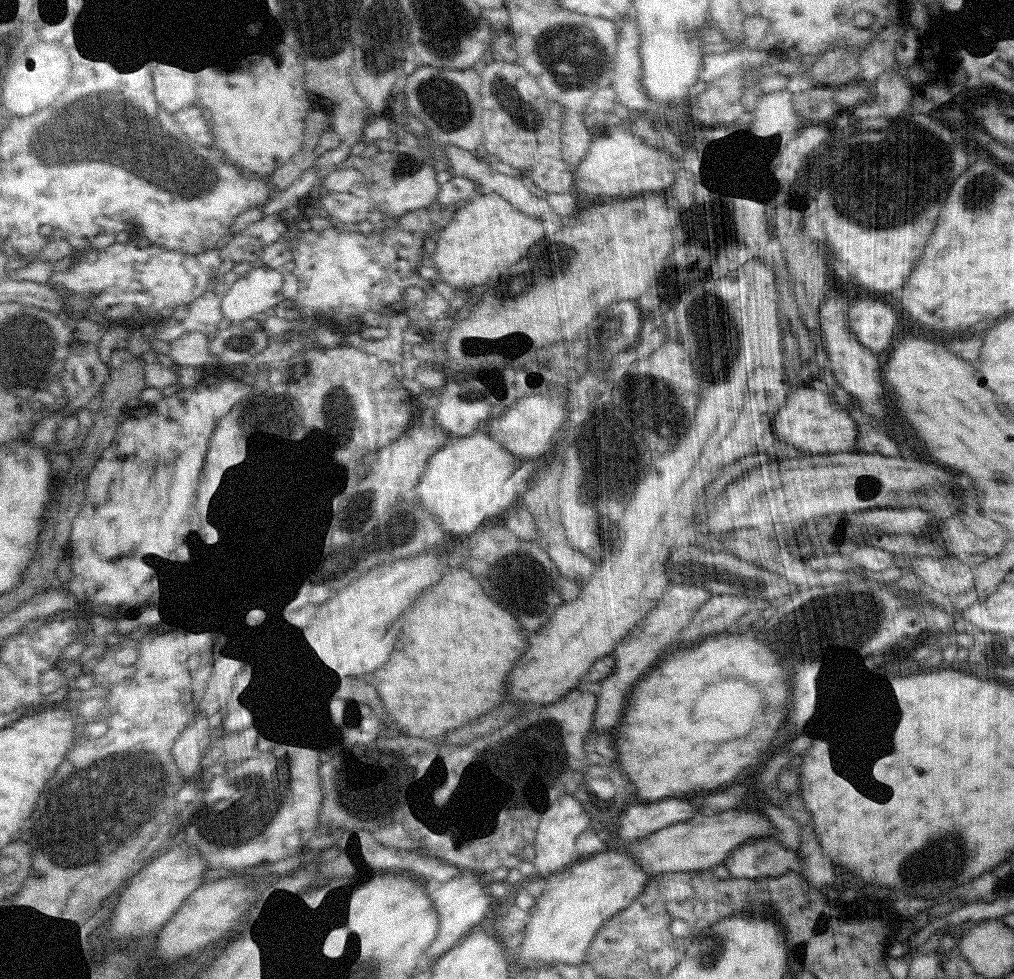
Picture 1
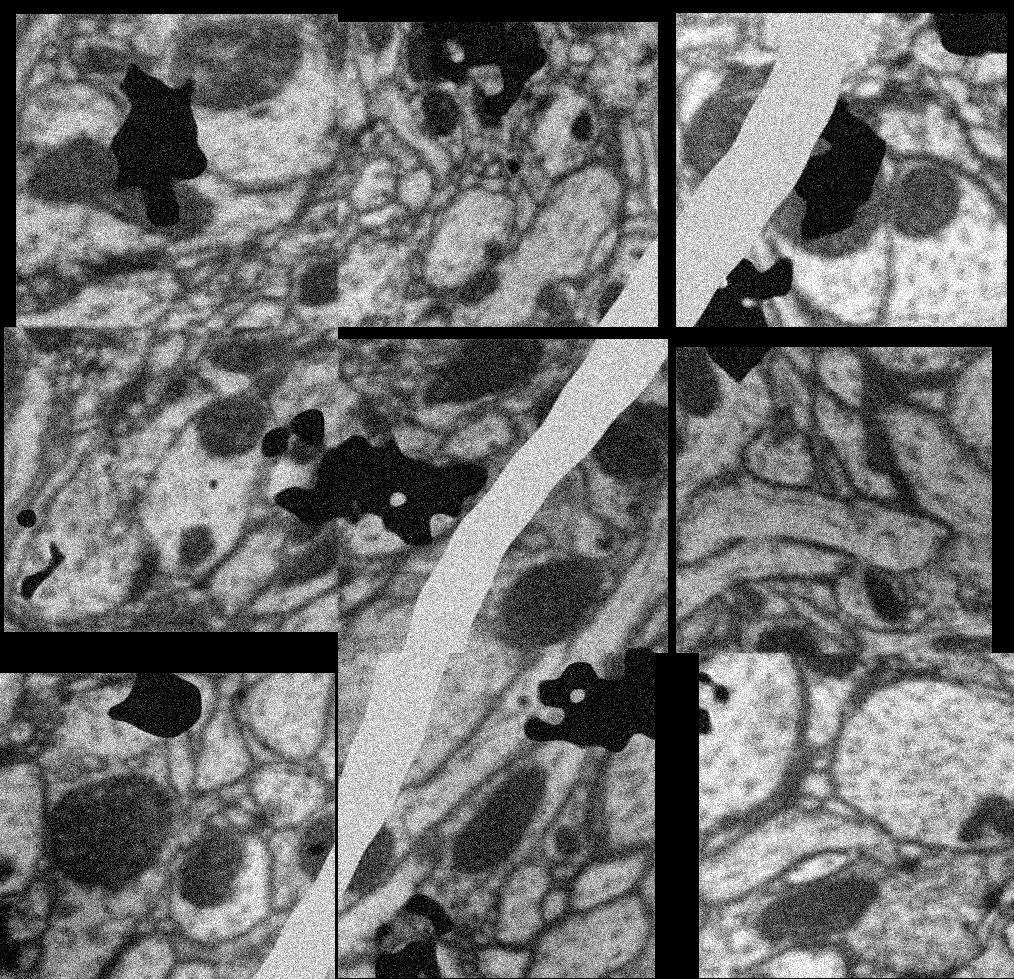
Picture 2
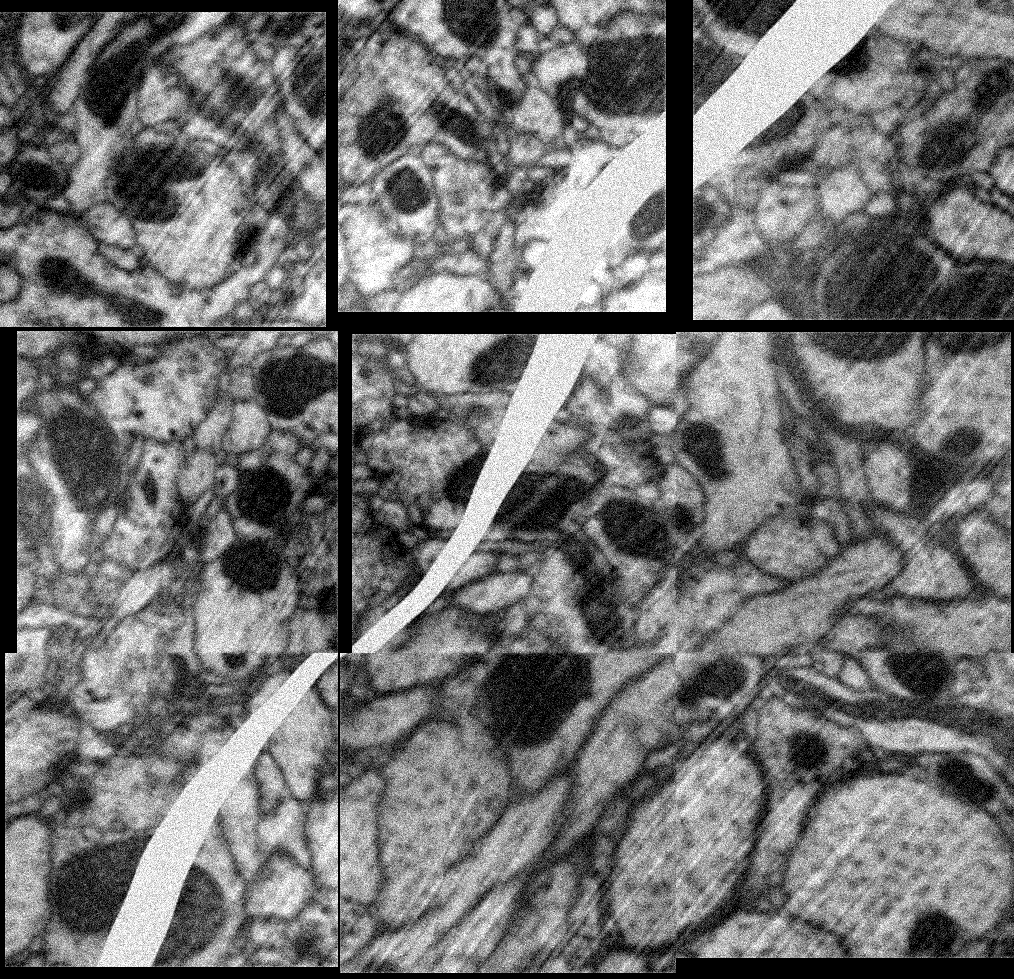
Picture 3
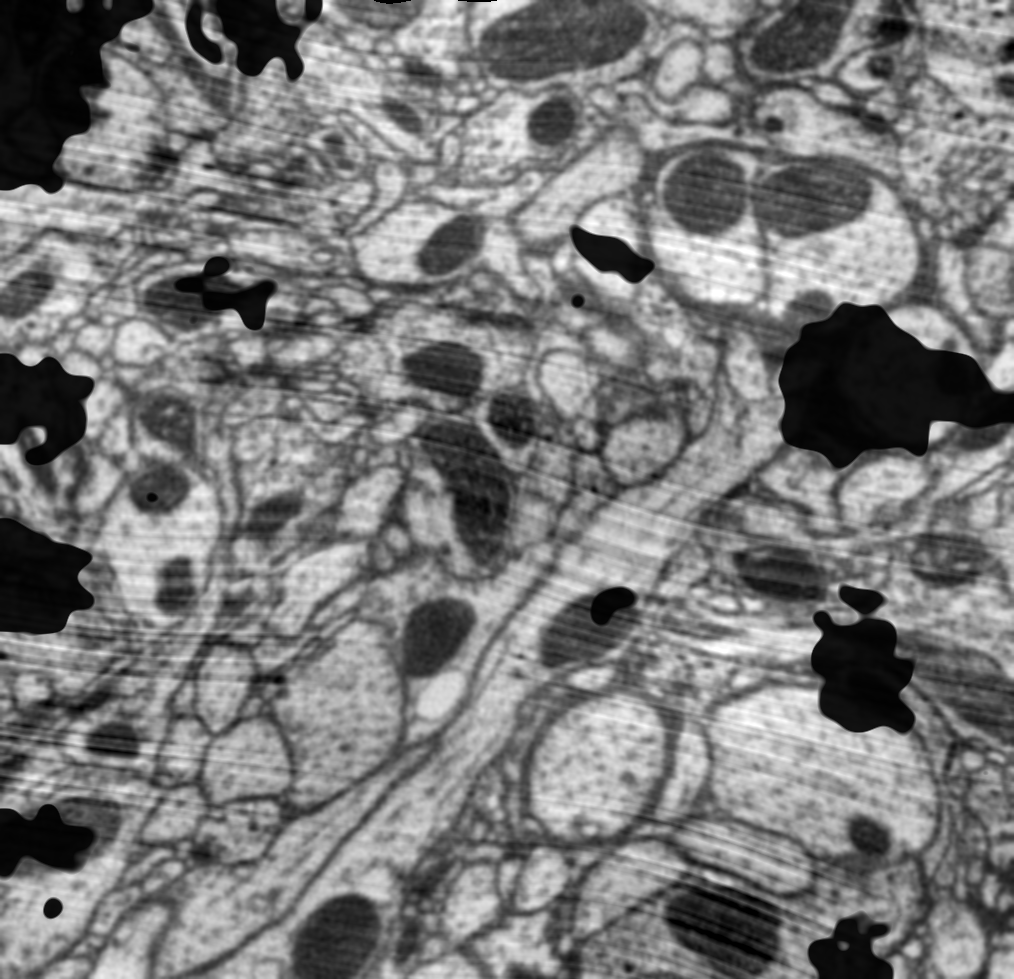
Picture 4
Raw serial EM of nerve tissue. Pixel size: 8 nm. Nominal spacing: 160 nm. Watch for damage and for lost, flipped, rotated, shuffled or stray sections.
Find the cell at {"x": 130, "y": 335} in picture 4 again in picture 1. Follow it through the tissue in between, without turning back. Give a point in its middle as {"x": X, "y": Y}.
{"x": 261, "y": 289}

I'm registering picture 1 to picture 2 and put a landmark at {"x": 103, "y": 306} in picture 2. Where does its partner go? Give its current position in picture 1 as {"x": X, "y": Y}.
{"x": 124, "y": 256}

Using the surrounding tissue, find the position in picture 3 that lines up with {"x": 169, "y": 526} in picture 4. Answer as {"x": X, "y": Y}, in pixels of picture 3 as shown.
{"x": 255, "y": 592}

